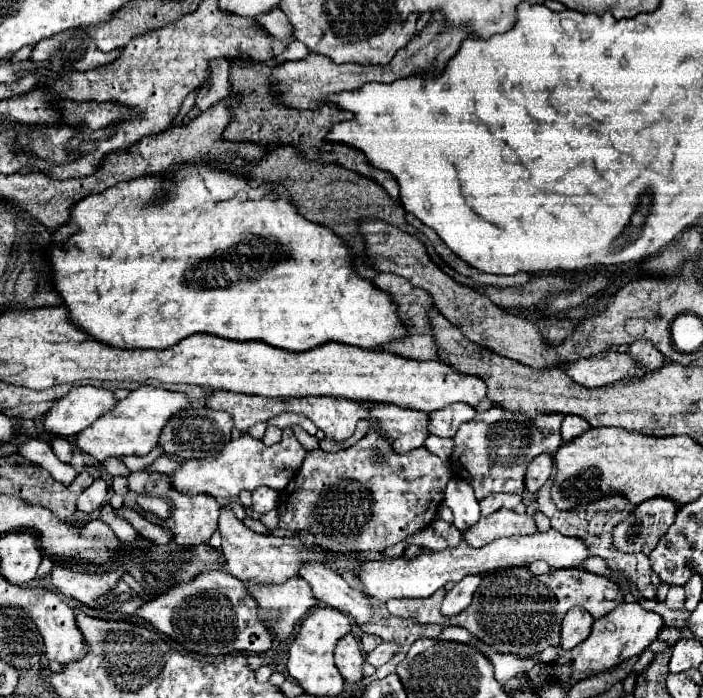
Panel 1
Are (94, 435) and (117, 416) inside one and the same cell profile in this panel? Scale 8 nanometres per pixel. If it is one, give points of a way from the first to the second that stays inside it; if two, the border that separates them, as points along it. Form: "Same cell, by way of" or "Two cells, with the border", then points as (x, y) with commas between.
Same cell, by way of (108, 426)

